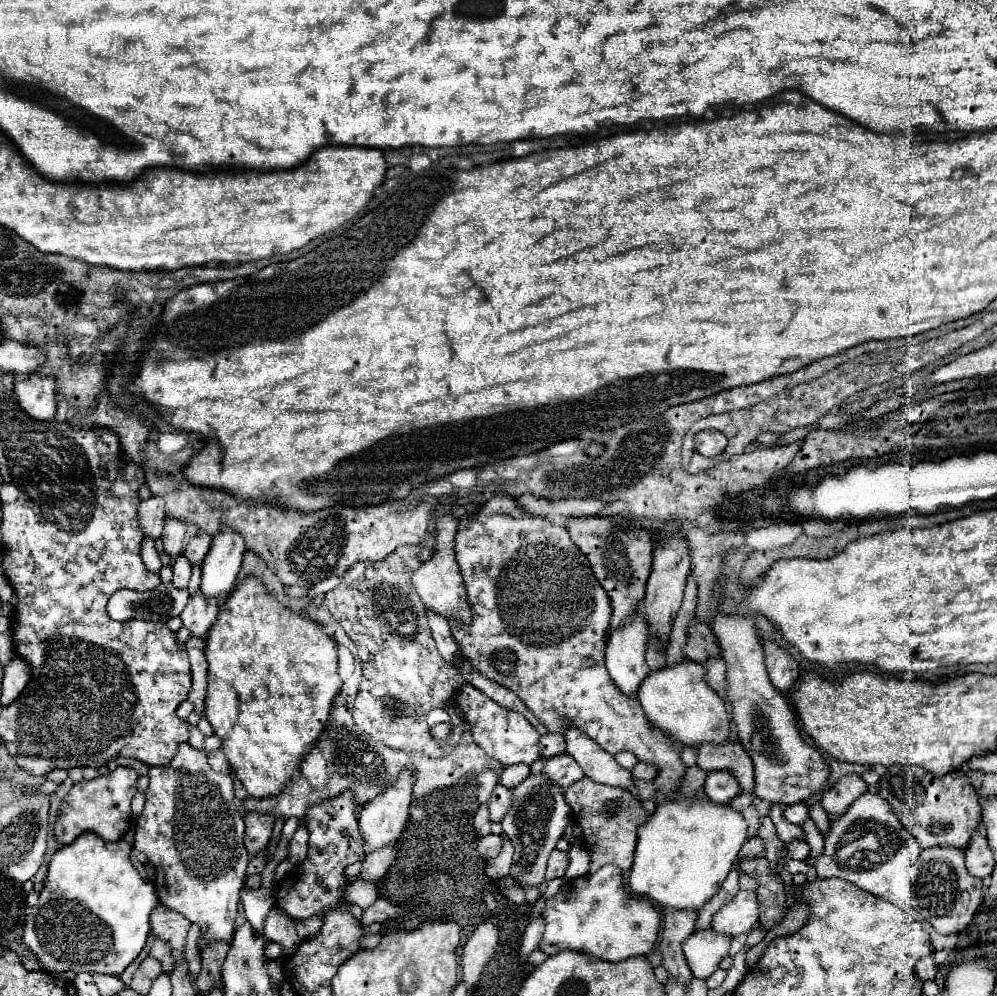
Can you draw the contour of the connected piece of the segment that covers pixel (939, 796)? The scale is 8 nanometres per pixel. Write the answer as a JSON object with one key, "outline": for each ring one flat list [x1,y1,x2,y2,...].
{"outline":[[896,764,880,778,880,796,890,802,900,822,918,838,922,848,940,844,966,848,970,832,980,826,980,796,960,772,948,772,936,778,920,766]]}

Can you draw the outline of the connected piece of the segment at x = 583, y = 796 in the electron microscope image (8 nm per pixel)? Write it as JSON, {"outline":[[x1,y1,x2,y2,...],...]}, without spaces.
{"outline":[[582,778,576,784,568,786,564,796,574,812,576,822,582,826,582,832,584,832,584,846,588,846,592,856,590,874,594,874,604,864,614,864,622,870,630,870,634,862,636,830,640,824,648,820,648,814,642,802,626,788,604,786,604,784,592,782,590,778]]}

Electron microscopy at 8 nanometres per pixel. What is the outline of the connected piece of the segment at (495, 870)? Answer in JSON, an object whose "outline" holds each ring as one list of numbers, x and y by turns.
{"outline":[[502,834,504,838,504,846,502,846,502,852,494,858,494,860,488,860,488,866,486,866,486,876,492,878,492,880,500,880,500,878,506,878,508,872,510,872,510,864,512,864,512,854,514,854,514,848,510,844,510,838,506,834]]}

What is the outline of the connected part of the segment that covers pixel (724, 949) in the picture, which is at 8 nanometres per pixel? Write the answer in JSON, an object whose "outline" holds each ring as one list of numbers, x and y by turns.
{"outline":[[712,928,692,932,682,942,682,952,686,962,698,980,706,980,710,974,718,970,720,960,728,954,730,938,724,934,716,934]]}

